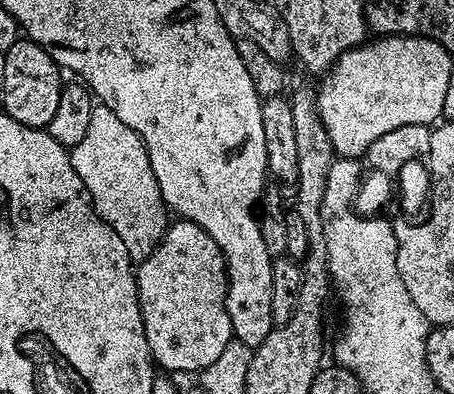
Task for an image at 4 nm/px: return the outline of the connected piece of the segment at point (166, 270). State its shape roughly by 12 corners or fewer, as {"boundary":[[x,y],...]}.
{"boundary":[[192,221],[137,264],[163,372],[205,371],[230,344],[226,259]]}

